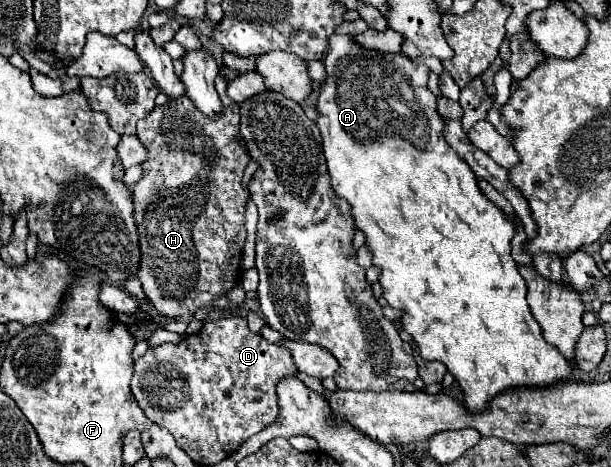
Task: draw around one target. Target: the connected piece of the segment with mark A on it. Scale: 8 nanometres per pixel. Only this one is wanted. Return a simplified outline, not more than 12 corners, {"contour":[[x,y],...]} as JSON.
{"contour":[[339,37],[317,127],[469,411],[565,381],[429,67]]}

